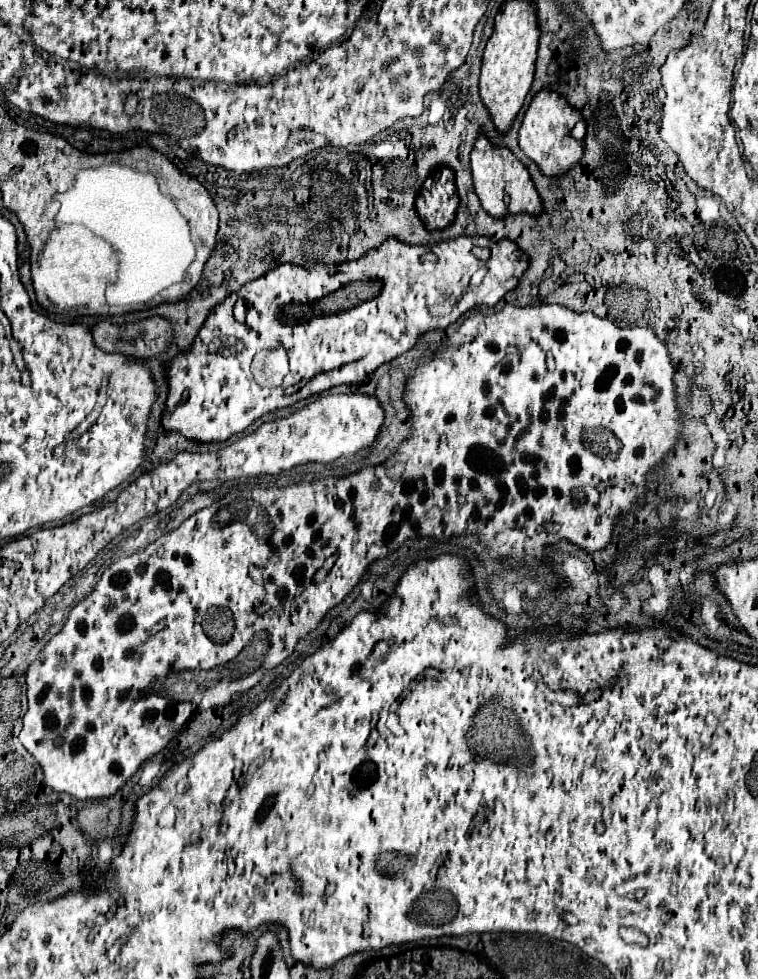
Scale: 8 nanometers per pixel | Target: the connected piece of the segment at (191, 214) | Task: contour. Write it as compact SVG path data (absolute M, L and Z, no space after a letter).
M132 148L132 150L120 152L120 154L102 154L100 166L104 162L120 162L124 166L134 166L134 162L142 162L142 166L146 166L146 170L150 170L150 174L154 174L158 178L158 184L162 186L162 190L166 190L166 194L170 194L170 198L174 198L174 202L178 202L178 210L182 210L182 214L186 214L186 218L190 218L190 230L194 230L194 242L198 242L198 258L194 258L194 262L190 264L190 270L186 270L188 282L180 282L178 286L170 286L170 290L162 290L162 294L158 294L158 298L154 298L154 306L158 306L162 302L176 302L176 300L184 298L198 284L198 280L202 276L204 262L208 260L208 256L216 244L218 210L216 210L208 190L200 182L190 178L188 174L182 174L180 170L176 170L168 158L156 154L152 148Z

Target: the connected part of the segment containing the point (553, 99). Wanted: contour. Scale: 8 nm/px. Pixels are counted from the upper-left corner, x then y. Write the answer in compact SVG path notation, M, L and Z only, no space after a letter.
M542 90L540 94L534 96L530 108L524 114L522 126L520 126L520 136L518 144L522 152L538 166L538 170L548 176L564 176L568 170L576 166L576 162L582 162L584 156L584 144L576 142L568 136L570 128L580 120L580 112L574 110L562 96L550 90Z

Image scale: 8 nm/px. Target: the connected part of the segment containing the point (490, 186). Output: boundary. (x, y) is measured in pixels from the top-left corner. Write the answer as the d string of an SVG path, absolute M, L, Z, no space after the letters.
M480 136L474 144L470 160L472 160L474 190L486 214L490 214L492 218L504 218L510 214L514 216L516 214L528 214L528 216L544 214L544 204L528 176L528 170L522 166L522 162L518 162L518 158L508 148L492 146L484 136Z

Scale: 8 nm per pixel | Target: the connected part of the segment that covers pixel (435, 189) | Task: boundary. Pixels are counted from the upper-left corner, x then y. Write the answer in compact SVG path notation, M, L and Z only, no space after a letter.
M448 168L434 170L416 198L416 212L424 222L424 228L444 230L454 222L458 206L460 202L454 186L454 172Z

